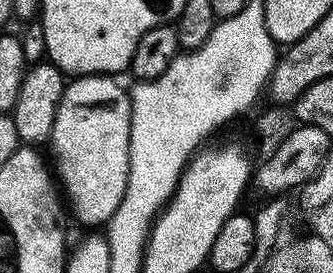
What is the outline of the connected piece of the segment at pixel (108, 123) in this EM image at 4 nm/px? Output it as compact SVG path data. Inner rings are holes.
M94 73L90 77L74 77L67 84L60 99L56 123L48 142L49 148L54 148L52 165L56 170L57 180L68 198L69 208L70 205L74 208L75 215L84 224L94 225L90 227L105 226L106 222L112 219L116 207L120 207L124 199L130 174L130 94L127 86L122 86L118 80L117 76L104 73Z

